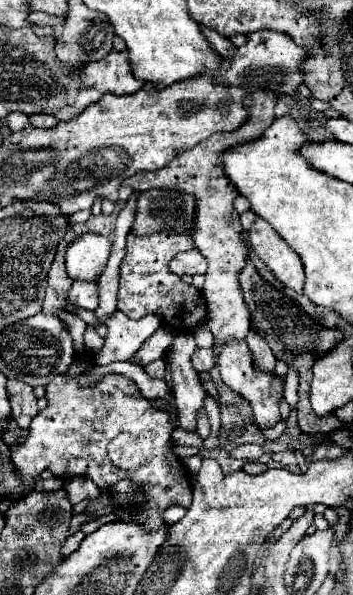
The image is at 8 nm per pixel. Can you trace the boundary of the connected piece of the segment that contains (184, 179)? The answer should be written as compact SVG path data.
M256 91L246 101L250 107L248 121L230 133L216 133L196 147L180 153L172 159L166 167L158 171L142 171L126 179L120 187L120 199L126 201L134 191L148 191L152 187L164 189L178 189L182 193L192 193L196 197L196 231L194 231L194 245L206 257L208 271L206 271L206 285L202 289L202 297L206 299L206 325L214 335L218 347L226 347L230 341L244 341L250 331L250 313L242 299L242 291L238 287L238 275L246 261L246 245L242 241L242 225L240 215L234 209L234 199L240 191L222 175L222 163L218 163L218 155L228 147L236 147L238 143L250 143L262 135L266 127L274 121L274 105L276 95L272 91Z

